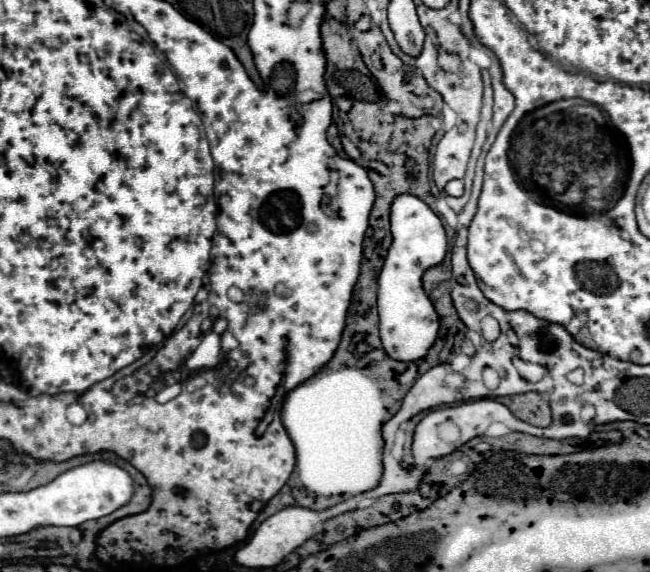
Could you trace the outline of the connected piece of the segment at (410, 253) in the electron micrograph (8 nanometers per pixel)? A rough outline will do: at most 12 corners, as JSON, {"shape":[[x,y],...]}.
{"shape":[[415,195],[391,203],[379,273],[383,349],[417,361],[439,331],[421,277],[447,253],[441,219]]}

